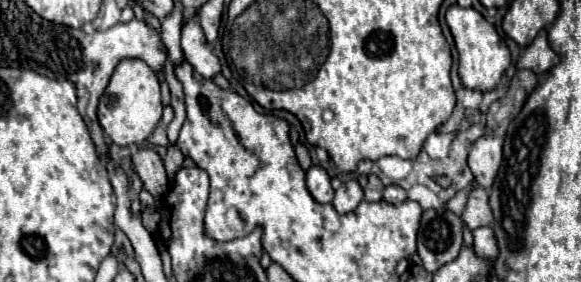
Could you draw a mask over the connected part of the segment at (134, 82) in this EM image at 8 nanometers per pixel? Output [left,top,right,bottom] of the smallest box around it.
[98,59,162,145]

